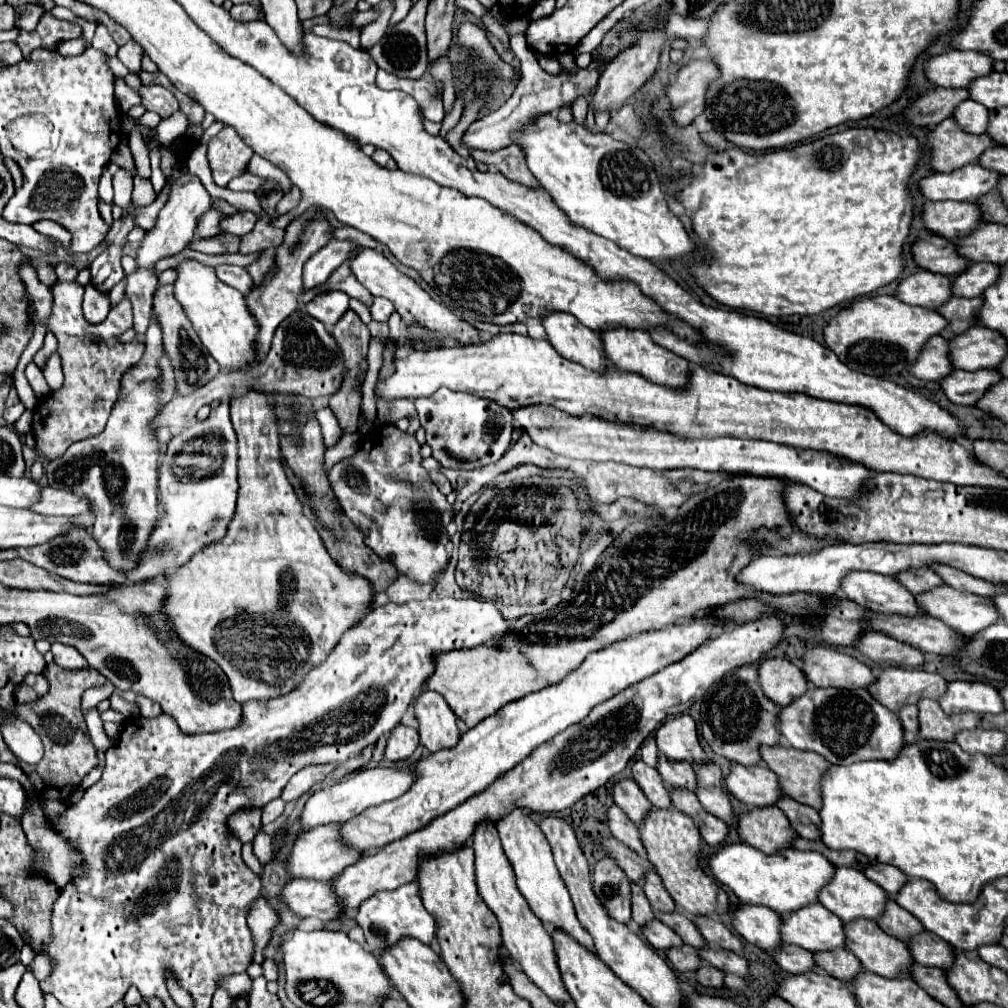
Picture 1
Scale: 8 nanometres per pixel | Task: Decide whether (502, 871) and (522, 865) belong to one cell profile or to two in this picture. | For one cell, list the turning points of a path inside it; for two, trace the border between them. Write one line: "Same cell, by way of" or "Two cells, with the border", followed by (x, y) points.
Two cells, with the border (496, 826), (503, 851), (507, 859), (509, 859), (509, 863), (513, 866), (516, 884), (521, 895), (529, 904), (531, 911), (550, 930)

